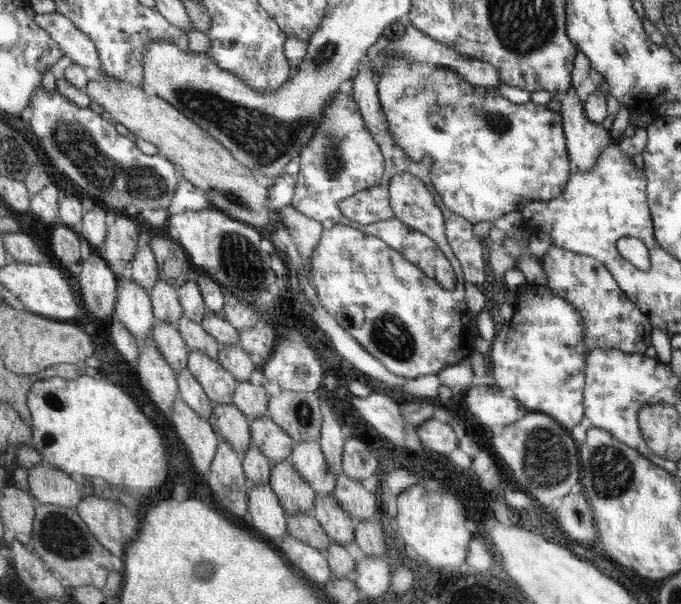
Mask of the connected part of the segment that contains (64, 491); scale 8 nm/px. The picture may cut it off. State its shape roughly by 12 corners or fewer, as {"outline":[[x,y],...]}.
{"outline":[[41,461],[26,469],[42,504],[75,509],[84,498],[69,474]]}

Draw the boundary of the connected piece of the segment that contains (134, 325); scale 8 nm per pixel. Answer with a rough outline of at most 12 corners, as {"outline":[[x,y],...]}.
{"outline":[[120,279],[115,316],[136,340],[158,321],[149,291]]}

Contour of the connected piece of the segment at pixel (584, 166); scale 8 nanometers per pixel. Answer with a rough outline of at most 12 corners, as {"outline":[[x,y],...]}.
{"outline":[[571,86],[560,97],[567,153],[580,173],[590,171],[609,130],[590,122]]}

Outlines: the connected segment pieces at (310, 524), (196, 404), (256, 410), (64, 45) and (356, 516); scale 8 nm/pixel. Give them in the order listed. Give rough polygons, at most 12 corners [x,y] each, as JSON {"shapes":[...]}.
{"shapes":[[[311,512],[287,516],[287,533],[320,551],[333,542]],[[187,368],[177,373],[179,399],[209,420],[215,404]],[[238,382],[233,405],[250,419],[263,416],[266,385]],[[34,12],[74,64],[100,66],[96,45],[69,18]],[[337,478],[333,495],[356,522],[377,514],[376,496],[359,480]]]}

